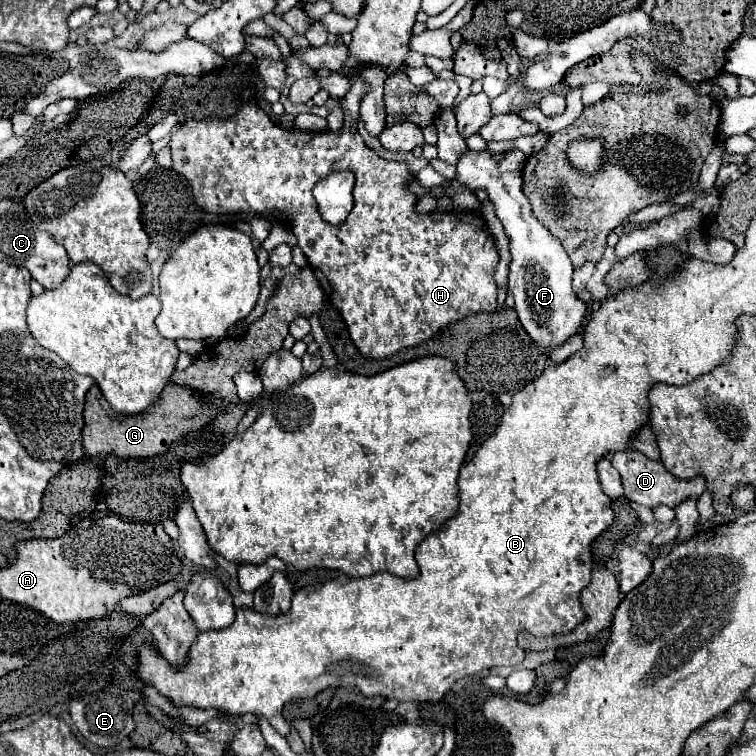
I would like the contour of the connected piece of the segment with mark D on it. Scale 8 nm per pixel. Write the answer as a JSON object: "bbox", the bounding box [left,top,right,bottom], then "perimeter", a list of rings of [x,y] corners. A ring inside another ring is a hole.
{"bbox":[611,449,705,509],"perimeter":[[[635,449],[613,453],[611,463],[621,475],[621,481],[623,481],[623,487],[625,487],[625,497],[629,501],[645,505],[649,509],[655,509],[659,505],[667,505],[667,507],[675,509],[677,505],[681,505],[689,497],[699,499],[703,495],[703,491],[705,491],[705,479],[703,477],[695,477],[691,481],[675,479],[675,477],[671,477],[669,471],[665,471],[661,461],[651,461],[651,459],[647,459],[643,453],[635,451]]]}

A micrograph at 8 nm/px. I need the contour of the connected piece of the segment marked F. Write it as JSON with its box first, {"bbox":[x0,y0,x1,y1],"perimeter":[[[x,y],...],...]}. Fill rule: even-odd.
{"bbox":[457,151,587,355],"perimeter":[[[467,151],[457,163],[457,179],[473,187],[473,191],[483,189],[495,207],[497,219],[503,223],[505,235],[509,237],[511,251],[511,269],[509,269],[509,291],[515,295],[515,311],[521,325],[529,331],[533,341],[549,355],[551,347],[565,343],[581,327],[587,307],[571,289],[573,263],[565,253],[557,237],[553,237],[531,213],[531,203],[523,195],[523,177],[519,171],[501,173],[495,159],[483,151]]]}

